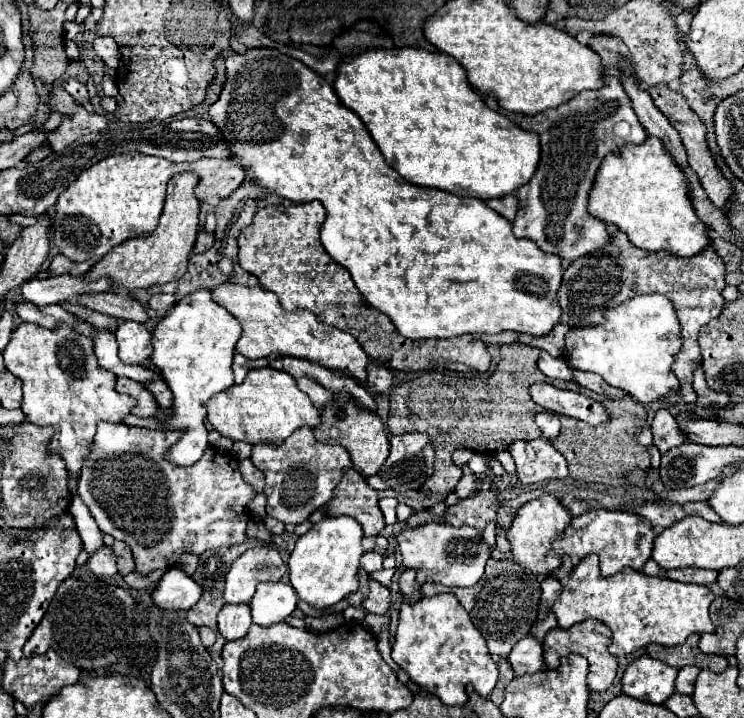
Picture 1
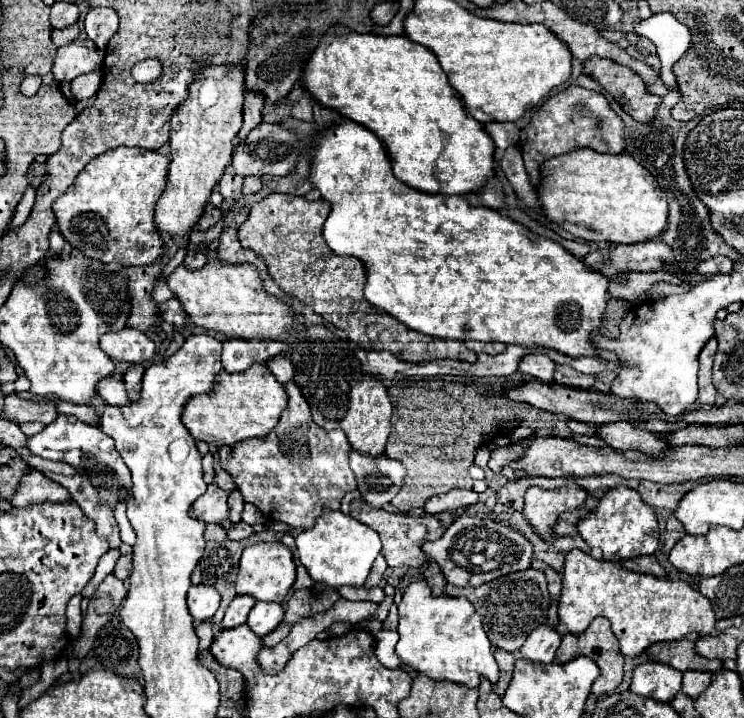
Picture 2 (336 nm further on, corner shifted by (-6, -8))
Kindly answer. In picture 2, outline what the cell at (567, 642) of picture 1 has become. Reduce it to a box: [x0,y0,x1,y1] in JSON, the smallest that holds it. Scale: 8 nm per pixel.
[556,617,624,695]

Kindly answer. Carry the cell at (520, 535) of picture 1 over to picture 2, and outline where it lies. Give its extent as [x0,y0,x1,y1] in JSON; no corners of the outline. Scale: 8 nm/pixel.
[524,485,588,543]

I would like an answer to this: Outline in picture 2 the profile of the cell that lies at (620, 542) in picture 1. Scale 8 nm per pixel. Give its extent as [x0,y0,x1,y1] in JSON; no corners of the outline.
[578,485,660,563]

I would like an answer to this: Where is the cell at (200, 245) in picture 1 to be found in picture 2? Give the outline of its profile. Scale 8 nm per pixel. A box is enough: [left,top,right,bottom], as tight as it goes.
[198,203,222,231]

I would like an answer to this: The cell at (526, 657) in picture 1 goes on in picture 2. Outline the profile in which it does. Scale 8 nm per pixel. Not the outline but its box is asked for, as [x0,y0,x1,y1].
[520,625,560,663]

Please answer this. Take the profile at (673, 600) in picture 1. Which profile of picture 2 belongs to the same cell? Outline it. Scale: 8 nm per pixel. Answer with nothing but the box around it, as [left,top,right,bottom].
[558,549,716,657]

